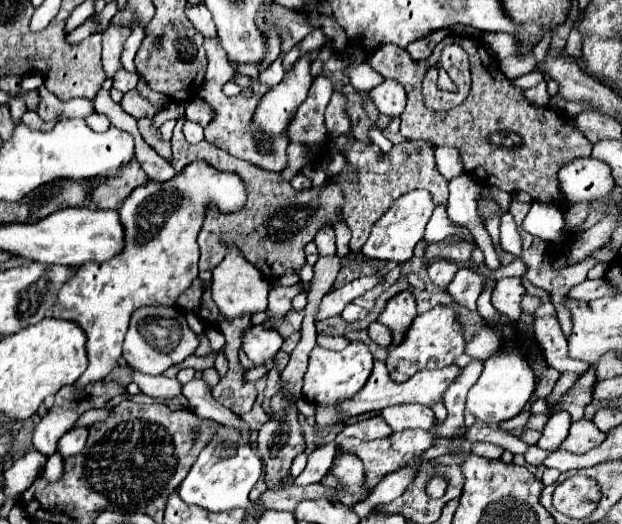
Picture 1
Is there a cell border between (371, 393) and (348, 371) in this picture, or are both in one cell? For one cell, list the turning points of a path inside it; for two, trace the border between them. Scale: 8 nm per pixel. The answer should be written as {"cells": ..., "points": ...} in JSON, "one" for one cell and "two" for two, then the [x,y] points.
{"cells":"two","points":[[316,405],[336,403],[357,394],[370,377],[373,358]]}

